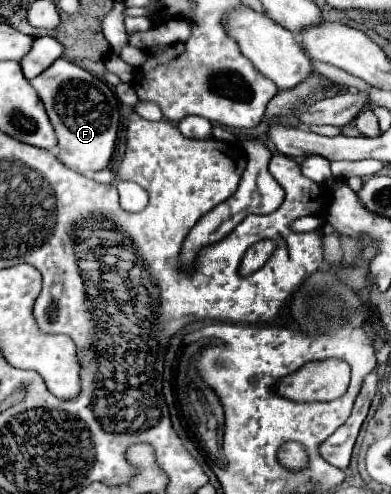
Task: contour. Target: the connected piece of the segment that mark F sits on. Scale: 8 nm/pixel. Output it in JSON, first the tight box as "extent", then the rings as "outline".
{"extent":[30,58,118,174],"outline":[[[58,58],[42,74],[30,80],[30,84],[36,88],[56,130],[60,148],[58,160],[80,174],[104,170],[114,152],[118,132],[118,102],[108,84],[66,58]]]}

